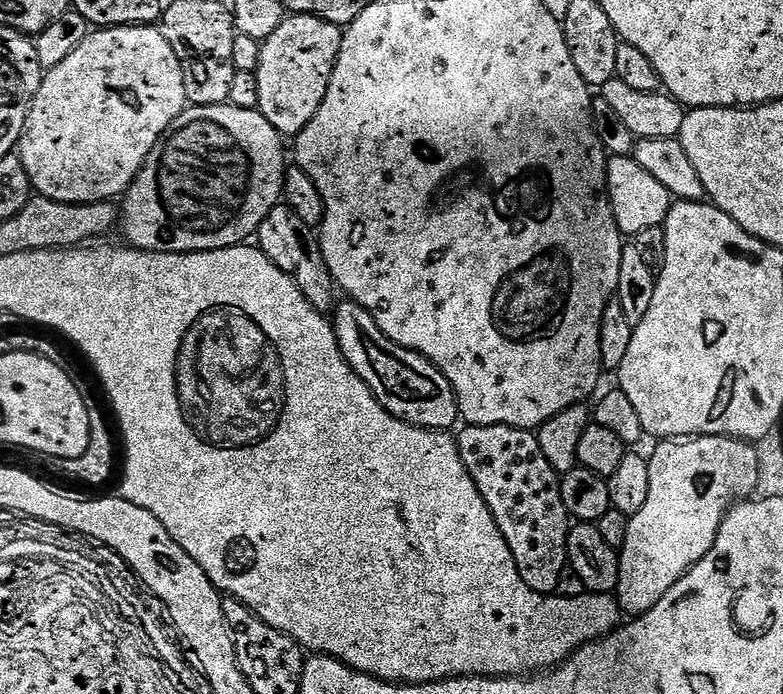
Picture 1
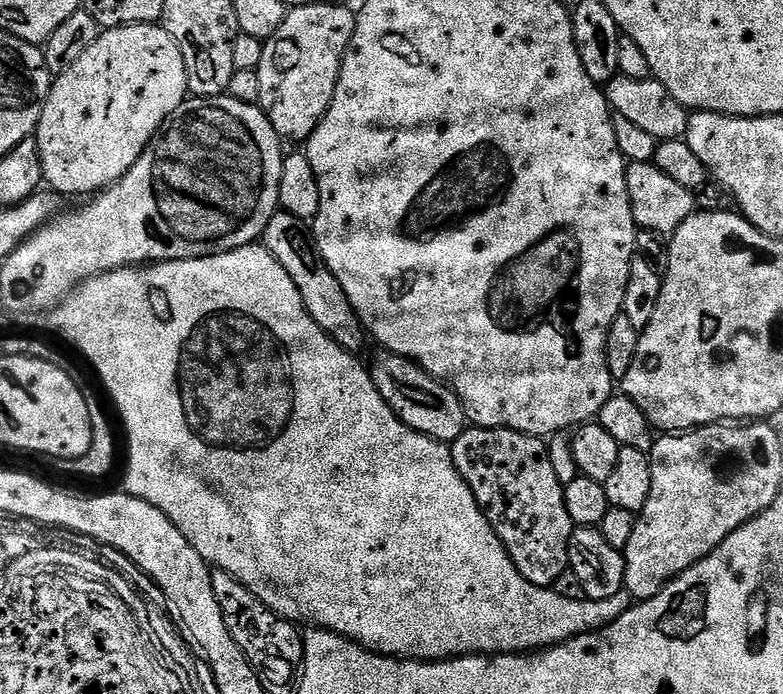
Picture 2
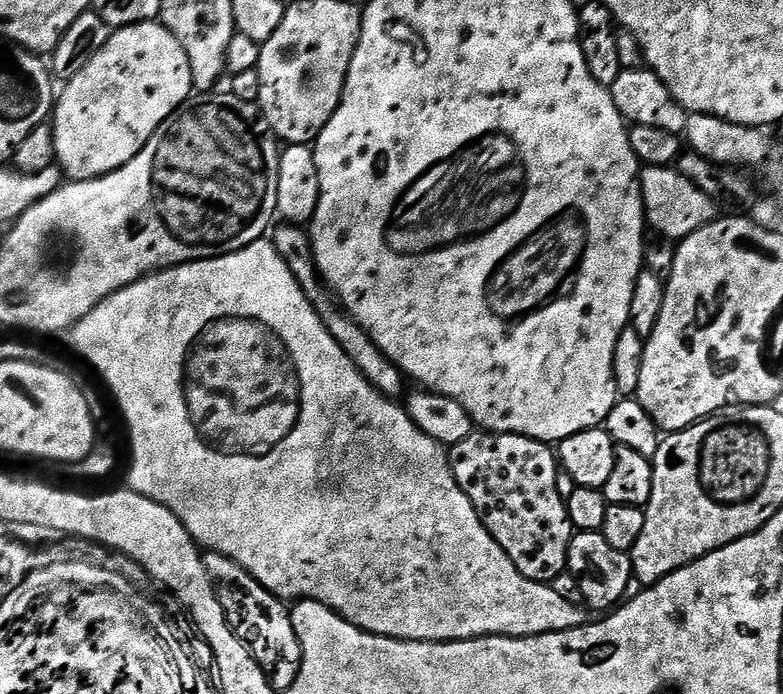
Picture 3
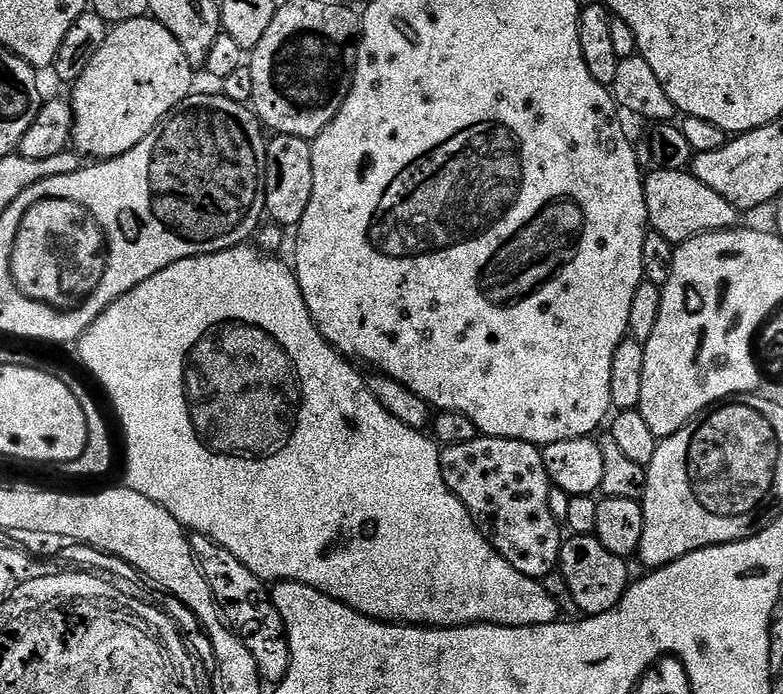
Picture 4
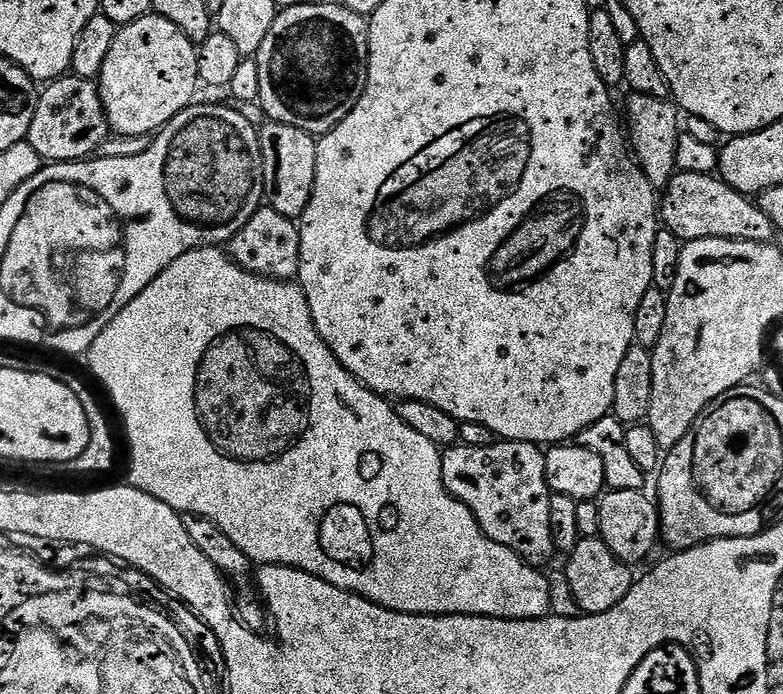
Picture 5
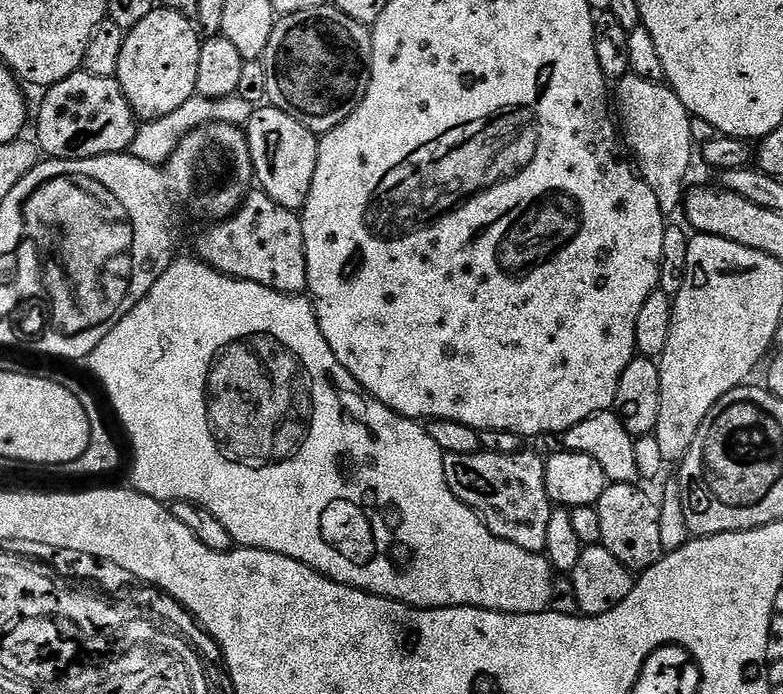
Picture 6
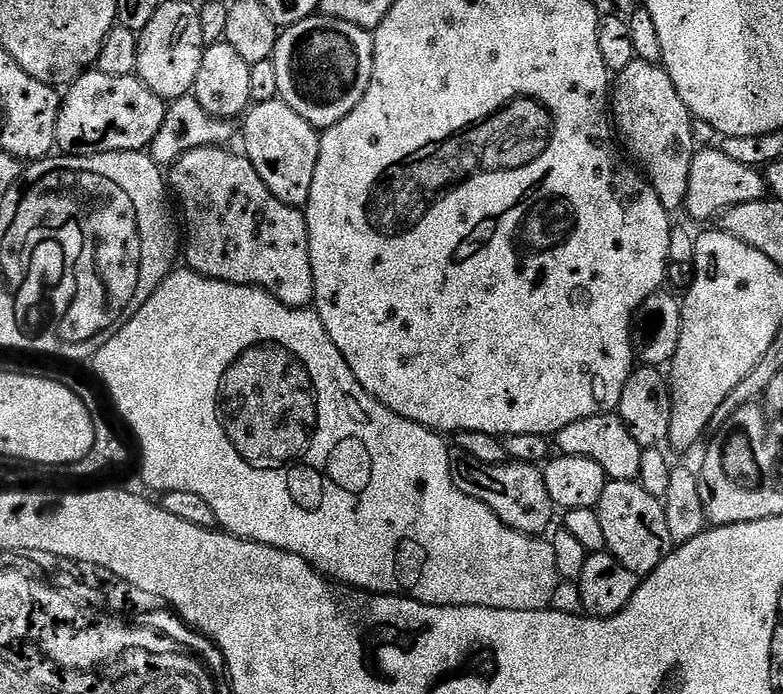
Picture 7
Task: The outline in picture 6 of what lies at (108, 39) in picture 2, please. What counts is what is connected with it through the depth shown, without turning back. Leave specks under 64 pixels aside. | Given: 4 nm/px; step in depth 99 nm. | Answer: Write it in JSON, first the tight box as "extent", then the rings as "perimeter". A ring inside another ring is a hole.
{"extent":[115,6,202,121],"perimeter":[[[157,6],[150,14],[146,14],[146,18],[142,18],[142,22],[138,22],[138,26],[127,29],[125,36],[128,37],[118,46],[122,50],[122,55],[118,58],[115,78],[122,86],[132,111],[141,121],[152,121],[171,114],[191,96],[197,95],[198,54],[202,36],[197,25],[189,17],[173,8]]]}

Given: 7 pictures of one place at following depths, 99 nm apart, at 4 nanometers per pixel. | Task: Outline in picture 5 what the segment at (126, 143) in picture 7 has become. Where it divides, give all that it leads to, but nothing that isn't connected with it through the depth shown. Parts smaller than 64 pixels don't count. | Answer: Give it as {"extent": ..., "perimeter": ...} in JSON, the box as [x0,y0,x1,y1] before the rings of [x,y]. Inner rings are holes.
{"extent":[27,74,109,162],"perimeter":[[[65,74],[43,85],[36,101],[34,122],[30,122],[27,142],[44,162],[87,160],[109,136],[108,119],[96,80]]]}

